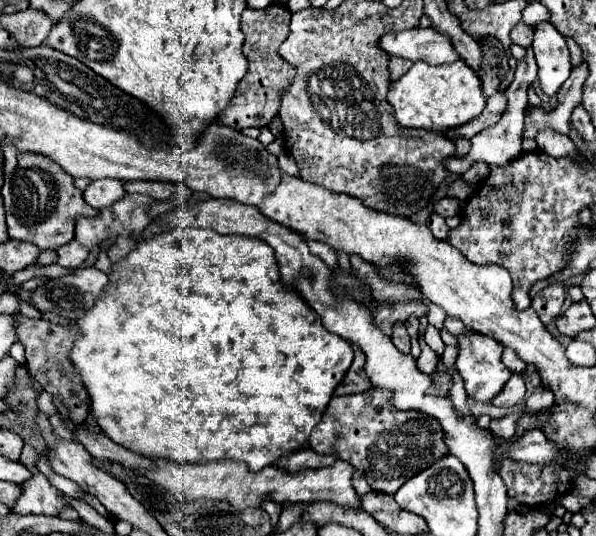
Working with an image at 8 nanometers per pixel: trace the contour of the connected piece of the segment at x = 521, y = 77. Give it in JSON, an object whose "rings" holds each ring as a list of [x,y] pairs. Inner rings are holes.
{"rings":[[[527,47],[527,57],[523,61],[519,61],[517,71],[515,71],[515,79],[509,85],[509,89],[505,91],[505,95],[509,99],[509,105],[507,105],[507,111],[503,113],[501,121],[497,125],[493,125],[491,129],[485,129],[485,131],[477,133],[471,139],[471,149],[469,149],[467,155],[463,155],[463,157],[455,157],[453,155],[453,157],[445,159],[445,169],[449,173],[461,175],[477,161],[485,161],[489,165],[503,165],[507,161],[513,161],[521,153],[521,139],[523,139],[523,131],[525,131],[523,119],[525,119],[525,107],[527,107],[527,87],[535,81],[535,77],[537,77],[537,63],[535,63],[531,47]]]}

